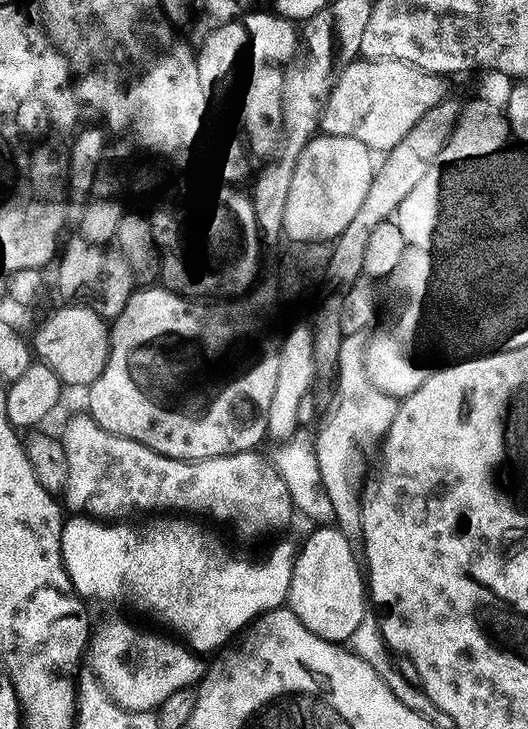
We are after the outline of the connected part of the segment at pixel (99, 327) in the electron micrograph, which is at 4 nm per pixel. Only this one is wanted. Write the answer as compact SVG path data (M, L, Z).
M81 304L60 306L57 312L52 312L40 324L36 337L31 337L30 344L34 356L39 363L49 367L57 375L61 384L69 389L87 389L88 385L102 374L108 361L108 345L110 343L110 328L104 317L99 316Z

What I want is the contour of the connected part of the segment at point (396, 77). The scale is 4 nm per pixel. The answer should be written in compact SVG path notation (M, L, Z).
M357 58L342 70L337 84L325 102L323 116L320 119L319 131L325 136L345 136L354 138L372 149L373 153L383 154L398 146L402 138L406 138L410 126L430 110L430 106L438 106L449 95L449 81L443 76L423 72L418 66L407 64L401 60L370 60Z

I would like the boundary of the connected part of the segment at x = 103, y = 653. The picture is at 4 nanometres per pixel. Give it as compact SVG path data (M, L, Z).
M108 620L97 632L95 629L90 640L92 670L100 687L119 708L128 712L152 712L174 690L193 687L204 679L206 664L200 661L203 659L187 644L168 636L143 632L128 620Z

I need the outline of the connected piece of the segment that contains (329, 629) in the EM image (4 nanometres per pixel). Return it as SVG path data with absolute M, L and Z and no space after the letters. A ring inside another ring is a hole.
M335 526L313 527L304 548L299 549L296 565L292 567L292 581L288 591L287 603L292 613L297 616L314 634L324 640L346 642L358 630L358 622L362 622L366 615L366 576L362 571L361 561L358 559L357 549L346 539L343 532Z

